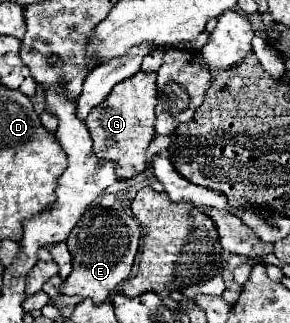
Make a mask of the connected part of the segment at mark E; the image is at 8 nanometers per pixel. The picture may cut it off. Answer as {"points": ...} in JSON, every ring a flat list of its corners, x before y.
{"points":[[104,207,88,209,72,229,70,237,66,239,74,263,72,273,60,285,60,293,90,297,96,305,108,301,108,297,116,291,116,287,130,277,134,257,138,251,138,241,140,241,140,223,136,223,132,215]]}

